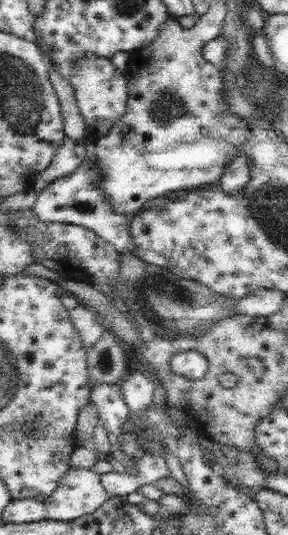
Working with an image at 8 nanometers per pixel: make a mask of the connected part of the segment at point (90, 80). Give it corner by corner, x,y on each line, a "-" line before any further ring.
90,52
84,59
74,62
71,68
66,68
65,72
75,90
77,105
86,123
86,141
95,143
110,133
110,129
116,125
116,121
122,119
125,109
128,108
126,74
120,72
109,59
95,57

